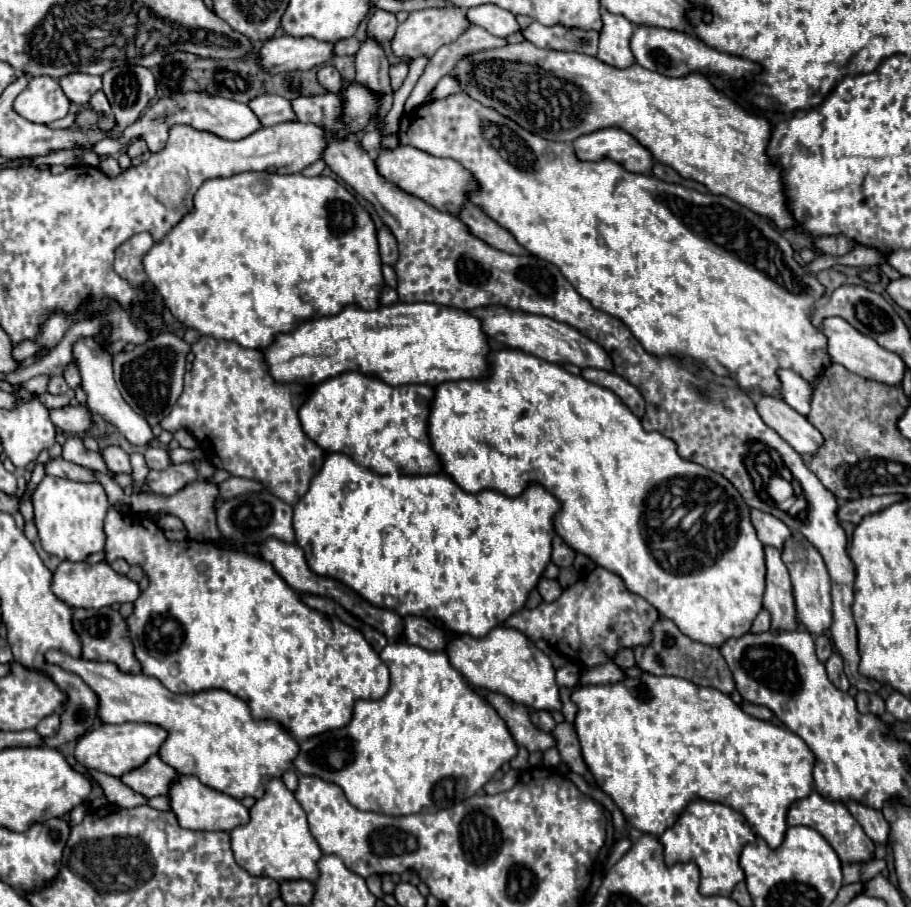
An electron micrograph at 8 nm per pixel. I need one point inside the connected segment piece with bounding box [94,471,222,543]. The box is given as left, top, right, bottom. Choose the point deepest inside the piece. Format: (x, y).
(196, 504)

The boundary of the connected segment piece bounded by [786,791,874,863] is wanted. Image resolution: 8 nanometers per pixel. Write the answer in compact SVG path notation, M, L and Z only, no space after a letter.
M816 791L810 793L808 797L798 799L798 801L792 803L792 807L790 807L788 815L786 815L786 823L788 823L788 827L806 825L806 827L816 829L834 847L834 851L838 853L842 863L848 863L848 861L868 861L874 855L872 839L864 833L860 823L848 813L846 805L842 801L830 801L830 799L822 797Z

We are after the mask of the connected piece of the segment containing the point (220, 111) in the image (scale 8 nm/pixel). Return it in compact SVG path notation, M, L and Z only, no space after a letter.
M192 91L192 93L180 93L178 97L156 99L144 111L144 115L122 133L120 139L116 139L116 141L112 141L112 139L98 141L94 147L90 147L90 151L94 151L100 157L108 157L108 155L118 153L120 147L126 141L130 141L132 137L140 137L140 139L144 139L148 143L148 149L152 153L158 153L160 149L164 149L164 145L168 141L170 127L174 127L174 125L190 125L196 131L208 131L208 133L214 133L214 135L218 135L222 139L230 139L230 141L232 139L244 139L250 133L254 133L256 129L260 129L260 121L250 111L248 105L236 103L236 101L228 101L224 97L208 97L208 93L196 93L196 91Z

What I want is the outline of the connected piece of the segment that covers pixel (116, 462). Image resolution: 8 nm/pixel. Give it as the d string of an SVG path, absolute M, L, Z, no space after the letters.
M108 445L104 447L102 451L102 459L106 463L106 467L112 471L112 473L130 473L132 467L130 467L130 461L128 461L128 453L118 447L118 445Z

